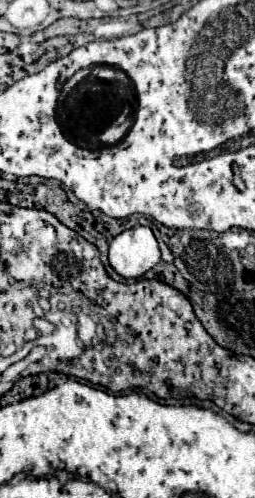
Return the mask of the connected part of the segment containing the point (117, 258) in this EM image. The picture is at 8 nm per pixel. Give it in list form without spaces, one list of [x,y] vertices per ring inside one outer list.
[[[137,225],[117,235],[109,245],[109,263],[125,279],[137,279],[161,261],[151,227]]]

